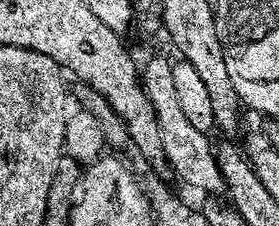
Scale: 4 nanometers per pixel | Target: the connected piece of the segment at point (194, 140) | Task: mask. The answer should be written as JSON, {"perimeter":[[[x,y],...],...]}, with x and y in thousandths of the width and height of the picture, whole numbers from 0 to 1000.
{"perimeter":[[[552,257],[505,314],[509,381],[523,394],[541,460],[552,469],[559,522],[573,549],[581,664],[595,677],[595,712],[681,823],[738,850],[781,850],[799,836],[796,761],[781,739],[781,690],[771,650],[753,650],[742,580],[688,566],[674,513],[659,513],[659,478],[645,478],[645,425],[634,420],[631,354],[616,345],[613,261]]]}

